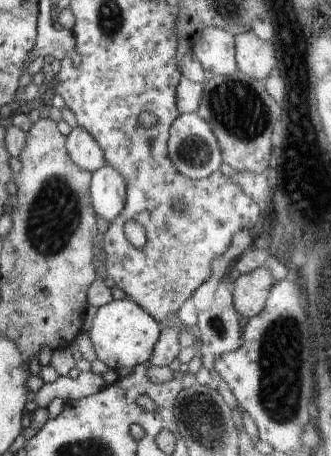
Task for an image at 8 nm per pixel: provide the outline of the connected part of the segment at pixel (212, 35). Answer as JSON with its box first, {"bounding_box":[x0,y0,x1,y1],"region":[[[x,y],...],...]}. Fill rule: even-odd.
{"bounding_box":[193,26,237,75],"region":[[[208,26],[195,41],[193,52],[202,67],[215,75],[237,70],[235,37],[219,27]]]}

